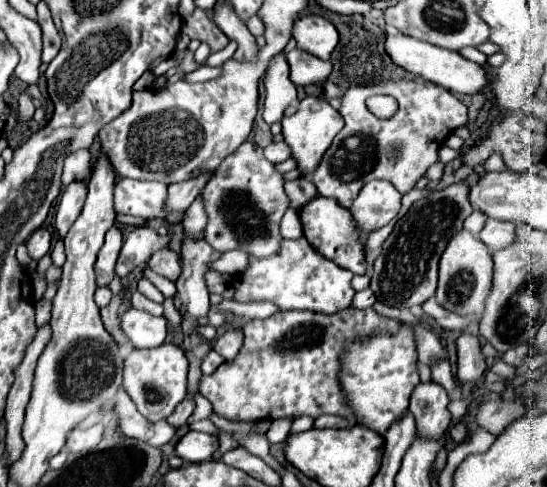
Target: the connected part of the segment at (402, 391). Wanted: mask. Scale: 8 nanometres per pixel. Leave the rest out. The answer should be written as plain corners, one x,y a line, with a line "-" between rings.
401,324
399,332
395,336
381,336
381,334
373,334
371,338
363,340
363,342
347,342
345,354
341,356
341,376
339,382
347,394
347,400
357,416
357,424
363,424
367,428
373,428
379,434
387,432
387,426
395,420
401,418
401,414
405,414
407,406
409,406
409,396
413,392
413,388
419,382
419,372
417,372
417,350
415,350
415,340
411,330

